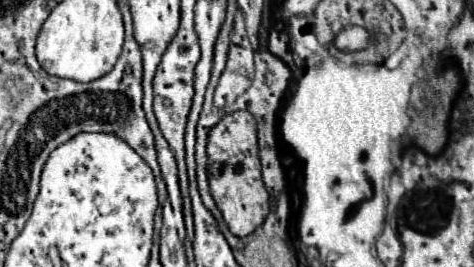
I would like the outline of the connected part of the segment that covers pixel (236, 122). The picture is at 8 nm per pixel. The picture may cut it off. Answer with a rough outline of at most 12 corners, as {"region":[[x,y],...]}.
{"region":[[226,114],[208,134],[210,192],[234,236],[270,212],[256,120]]}

